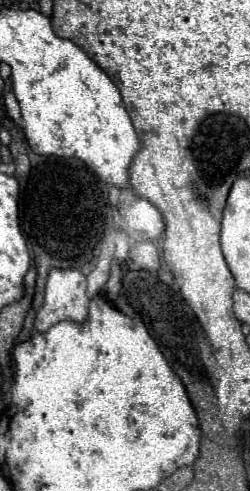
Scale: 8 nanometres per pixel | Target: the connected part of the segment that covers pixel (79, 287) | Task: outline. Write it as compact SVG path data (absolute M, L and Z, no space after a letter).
M76 269L52 271L46 283L46 305L36 315L38 333L48 331L54 323L70 321L82 325L88 319L86 277Z

